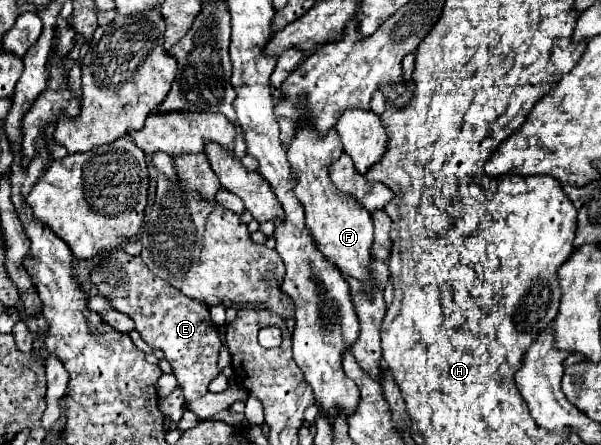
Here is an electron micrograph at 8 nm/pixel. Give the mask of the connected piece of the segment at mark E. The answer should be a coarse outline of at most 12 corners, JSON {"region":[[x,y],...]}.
{"region":[[112,251],[92,271],[100,295],[164,351],[184,399],[220,373],[208,307]]}

